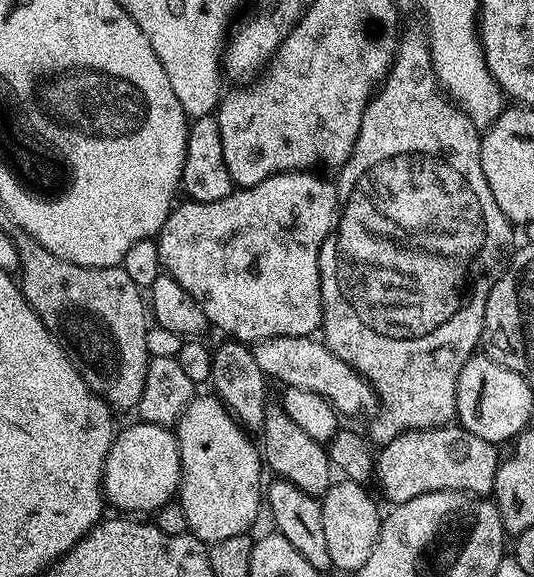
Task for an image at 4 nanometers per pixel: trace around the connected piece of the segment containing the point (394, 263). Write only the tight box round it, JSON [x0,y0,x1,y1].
[318,28,515,447]

